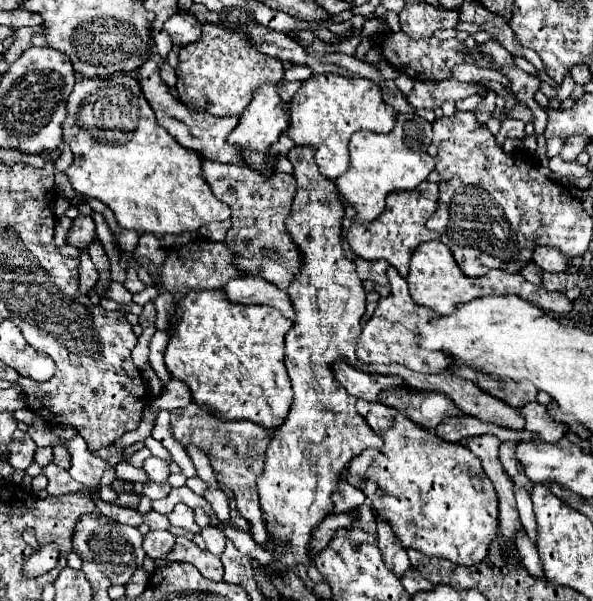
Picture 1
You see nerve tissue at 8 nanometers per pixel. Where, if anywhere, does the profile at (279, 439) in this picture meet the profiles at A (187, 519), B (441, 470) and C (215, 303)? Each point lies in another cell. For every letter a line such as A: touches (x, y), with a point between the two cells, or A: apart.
A: apart
B: touches (371, 429)
C: touches (287, 375)

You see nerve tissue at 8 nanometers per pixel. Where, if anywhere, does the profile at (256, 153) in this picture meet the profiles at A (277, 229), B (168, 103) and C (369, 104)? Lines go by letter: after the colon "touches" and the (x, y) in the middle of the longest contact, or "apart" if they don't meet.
A: touches (259, 172)
B: touches (233, 144)
C: touches (288, 117)

